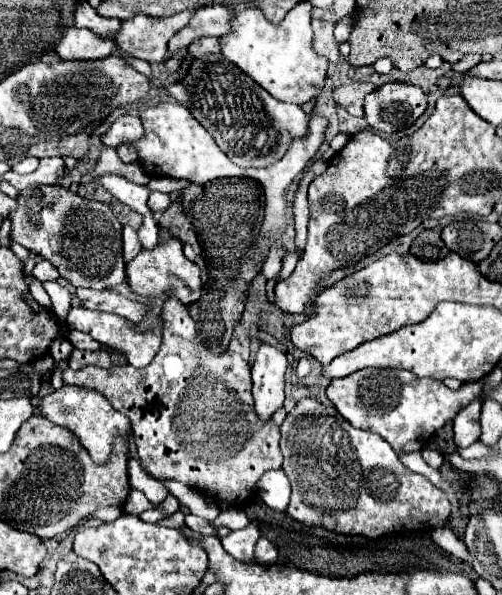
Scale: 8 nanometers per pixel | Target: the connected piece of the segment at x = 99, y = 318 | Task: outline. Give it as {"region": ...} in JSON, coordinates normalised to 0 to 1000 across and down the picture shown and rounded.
{"region":[[[141,516],[137,526],[133,526],[133,543],[145,550],[145,553],[157,553],[157,556],[169,556],[177,560],[189,573],[197,573],[201,580],[213,580],[217,587],[233,587],[233,590],[245,590],[253,600],[257,600],[257,613],[281,620],[281,617],[293,617],[305,600],[313,597],[317,590],[317,580],[321,580],[321,539],[313,546],[309,556],[297,556],[297,560],[277,560],[277,556],[265,556],[253,543],[249,533],[241,529],[225,529],[225,526],[201,526],[201,523],[177,523],[169,516]]]}

